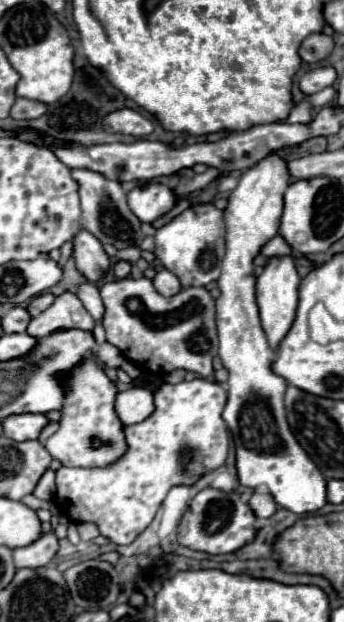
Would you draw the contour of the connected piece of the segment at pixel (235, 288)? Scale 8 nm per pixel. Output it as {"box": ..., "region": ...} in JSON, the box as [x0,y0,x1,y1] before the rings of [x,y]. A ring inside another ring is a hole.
{"box":[217,153,327,515],"region":[[[271,153],[247,169],[229,195],[229,205],[225,209],[227,253],[217,281],[221,291],[217,299],[217,329],[219,357],[229,371],[223,419],[231,429],[237,449],[237,479],[251,489],[265,485],[275,503],[301,515],[313,513],[327,503],[327,481],[289,429],[283,405],[287,381],[271,371],[275,351],[269,347],[259,323],[255,279],[251,277],[253,257],[279,229],[283,193],[289,187],[289,179],[287,159],[279,153]]]}

